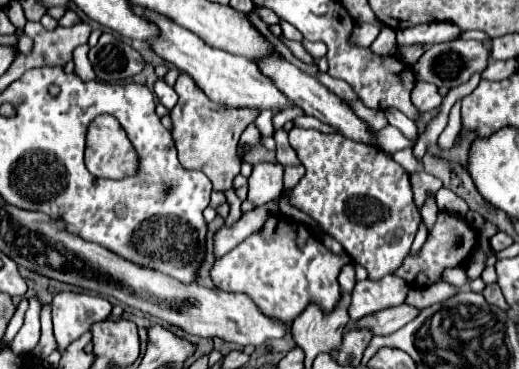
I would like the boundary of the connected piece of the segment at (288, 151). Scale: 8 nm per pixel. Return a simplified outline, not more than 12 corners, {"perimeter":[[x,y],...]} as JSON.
{"perimeter":[[275,131],[277,161],[283,165],[301,165],[287,141],[287,131]]}

